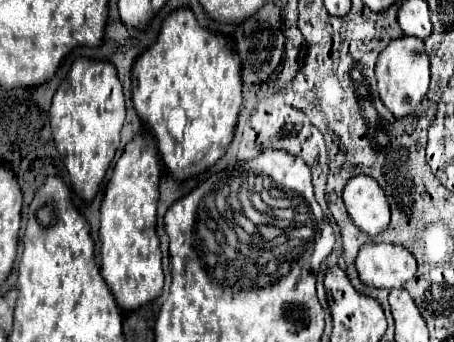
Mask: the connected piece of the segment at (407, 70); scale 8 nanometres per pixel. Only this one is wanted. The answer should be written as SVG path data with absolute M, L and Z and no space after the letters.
M402 36L398 40L392 40L378 56L376 78L378 78L378 92L384 106L394 116L410 114L414 106L426 96L430 84L430 60L424 42L414 40L414 36Z

